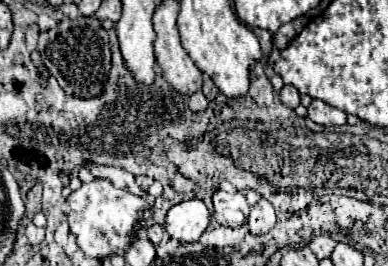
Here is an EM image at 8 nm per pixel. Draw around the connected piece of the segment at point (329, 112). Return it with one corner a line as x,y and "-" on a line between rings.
312,99
312,103
308,105
308,119
312,119
318,125
344,125
346,113
320,99

